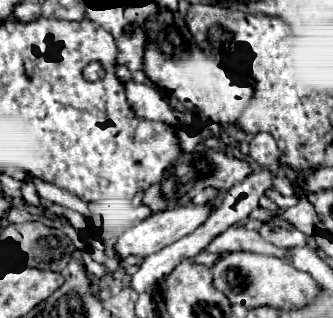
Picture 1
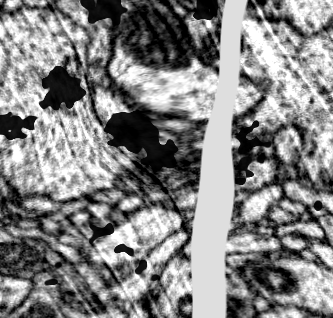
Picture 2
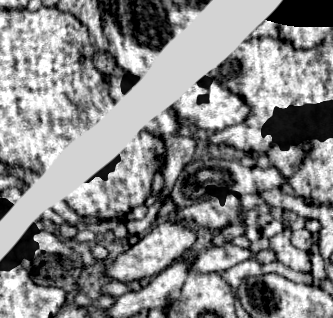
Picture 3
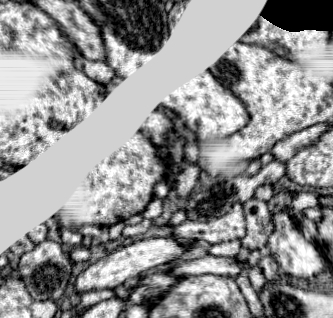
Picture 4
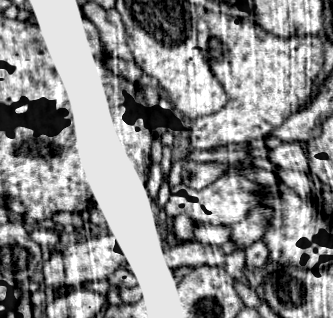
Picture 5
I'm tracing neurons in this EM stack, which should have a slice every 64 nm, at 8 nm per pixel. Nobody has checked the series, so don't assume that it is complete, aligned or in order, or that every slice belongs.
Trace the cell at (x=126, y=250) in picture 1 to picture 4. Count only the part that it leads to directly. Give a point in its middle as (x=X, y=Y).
(x=127, y=263)

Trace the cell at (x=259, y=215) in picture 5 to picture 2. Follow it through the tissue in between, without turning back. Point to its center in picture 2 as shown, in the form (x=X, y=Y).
(x=278, y=216)

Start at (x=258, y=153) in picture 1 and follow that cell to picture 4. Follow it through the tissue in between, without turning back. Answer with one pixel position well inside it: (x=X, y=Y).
(x=286, y=150)

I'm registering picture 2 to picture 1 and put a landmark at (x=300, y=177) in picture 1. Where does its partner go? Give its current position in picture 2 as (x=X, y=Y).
(x=321, y=181)

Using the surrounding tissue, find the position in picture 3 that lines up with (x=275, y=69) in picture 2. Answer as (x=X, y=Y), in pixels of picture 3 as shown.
(x=274, y=85)

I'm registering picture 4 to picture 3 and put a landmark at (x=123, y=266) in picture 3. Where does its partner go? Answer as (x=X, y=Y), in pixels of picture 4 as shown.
(x=107, y=269)

